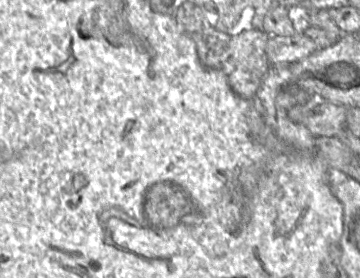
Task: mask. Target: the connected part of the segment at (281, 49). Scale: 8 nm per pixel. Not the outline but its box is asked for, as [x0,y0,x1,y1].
[266,31,318,65]

